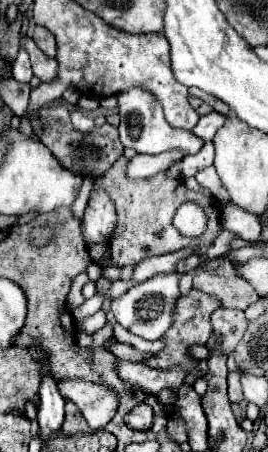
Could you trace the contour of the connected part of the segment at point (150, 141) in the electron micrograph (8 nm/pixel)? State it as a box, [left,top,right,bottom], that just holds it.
[117,90,203,154]

